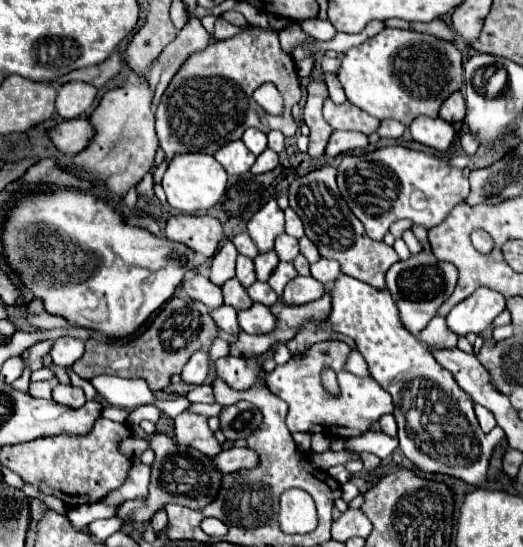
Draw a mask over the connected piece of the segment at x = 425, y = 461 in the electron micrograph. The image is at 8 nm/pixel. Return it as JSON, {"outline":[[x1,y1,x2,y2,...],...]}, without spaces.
{"outline":[[339,274,329,294,331,294,331,312,321,322,325,322,325,326,329,326,331,332,339,332,355,340,355,346,369,364,371,378,375,378,377,384,391,394,395,404,393,416,399,426,399,448,407,456,409,464,419,472,445,474,463,480,467,484,485,484,493,448,505,438,505,432,497,426,489,434,483,434,473,412,473,400,457,386,457,382,453,382,453,374,449,374,449,370,445,370,431,356,427,346,421,344,417,336,409,334,405,326,401,326,397,306,387,290,377,290,357,278]]}

